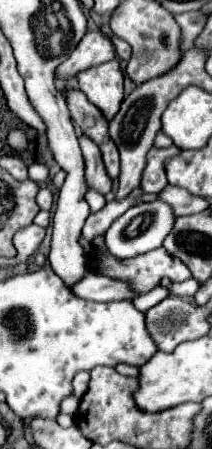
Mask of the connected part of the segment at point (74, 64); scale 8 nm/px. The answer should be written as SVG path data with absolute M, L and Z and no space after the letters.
M86 32L76 50L70 54L66 62L62 62L56 70L56 76L72 76L88 66L96 66L108 62L116 56L112 40L102 32Z

